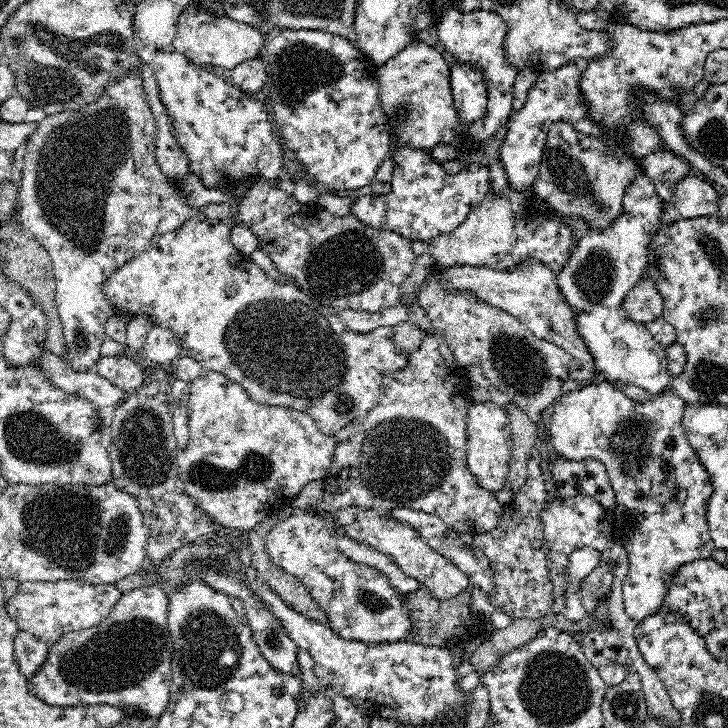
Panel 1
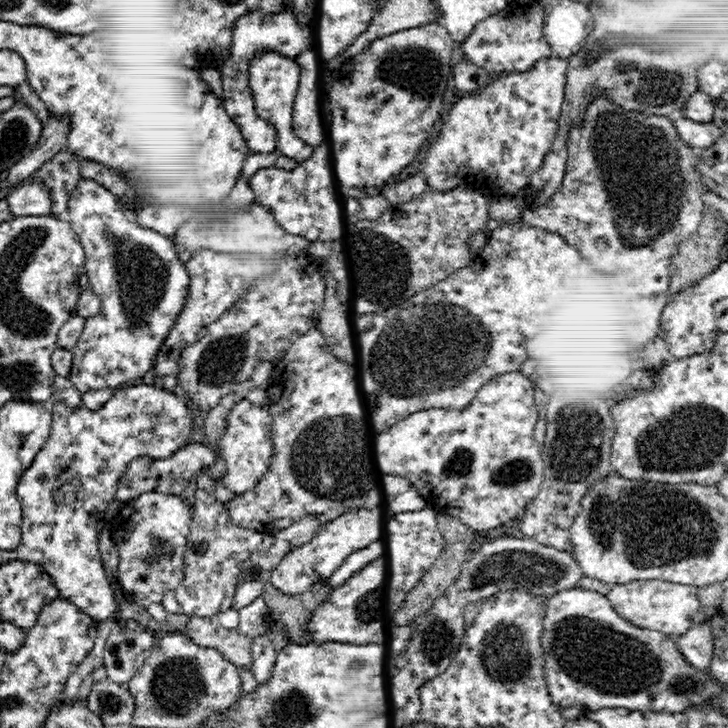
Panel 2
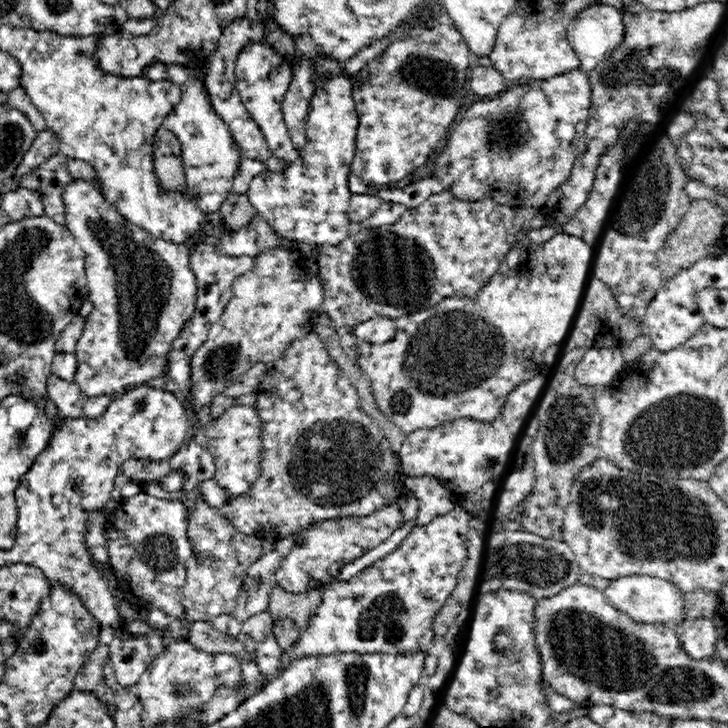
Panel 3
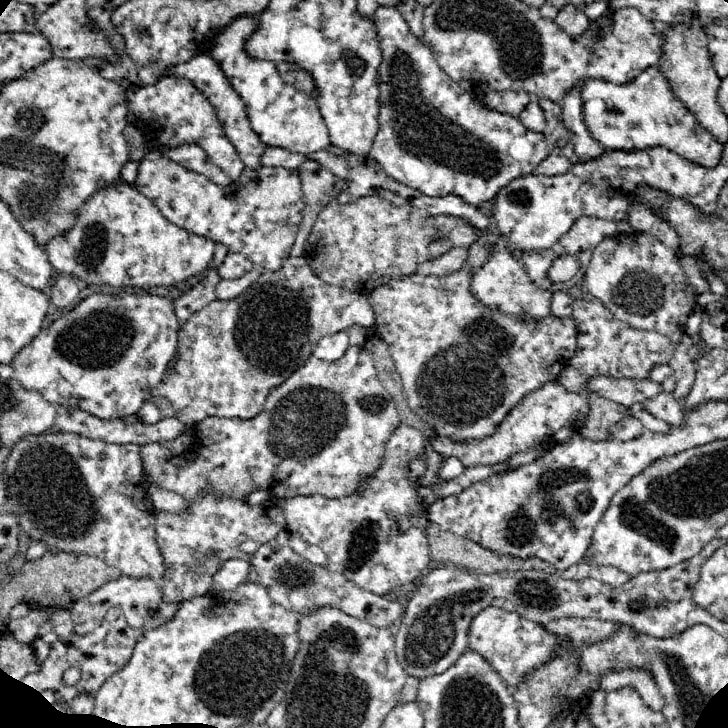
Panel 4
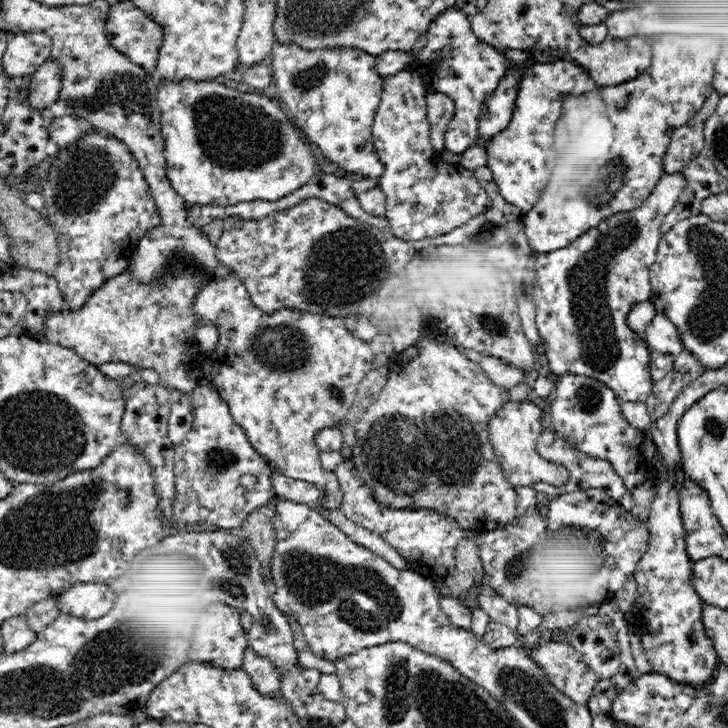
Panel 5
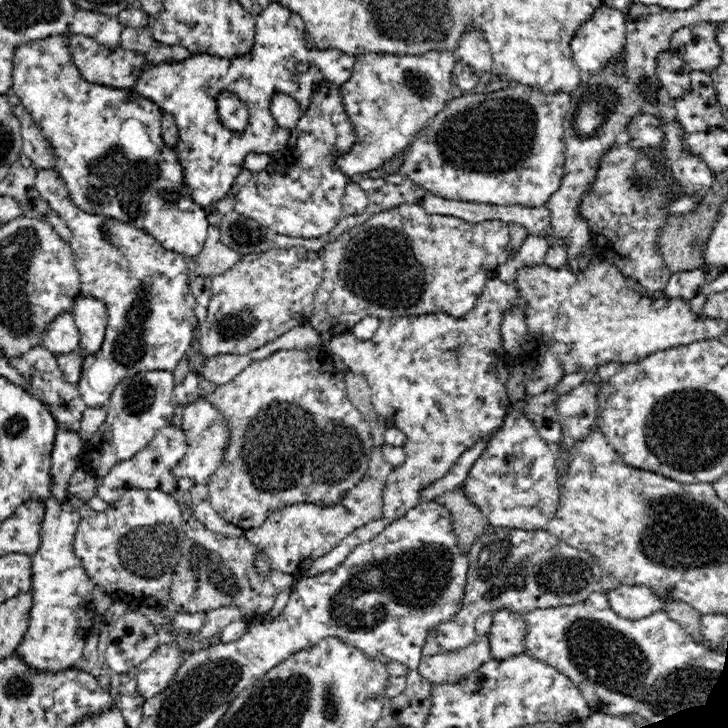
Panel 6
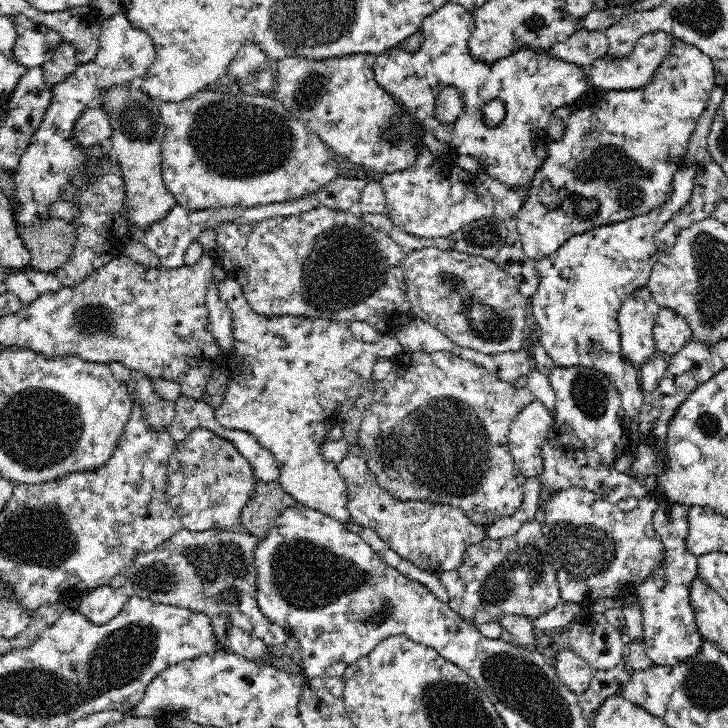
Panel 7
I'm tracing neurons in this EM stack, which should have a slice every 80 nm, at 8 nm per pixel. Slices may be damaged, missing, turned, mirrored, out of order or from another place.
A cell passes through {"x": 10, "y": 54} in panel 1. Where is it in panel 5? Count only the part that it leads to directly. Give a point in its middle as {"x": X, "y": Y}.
{"x": 101, "y": 85}

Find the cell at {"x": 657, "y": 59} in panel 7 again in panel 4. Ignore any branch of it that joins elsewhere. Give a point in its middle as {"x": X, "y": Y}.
{"x": 162, "y": 30}

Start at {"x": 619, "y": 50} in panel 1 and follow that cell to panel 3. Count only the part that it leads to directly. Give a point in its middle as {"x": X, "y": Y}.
{"x": 108, "y": 121}

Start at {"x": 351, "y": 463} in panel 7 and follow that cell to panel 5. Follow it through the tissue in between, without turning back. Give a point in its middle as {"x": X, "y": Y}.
{"x": 429, "y": 540}

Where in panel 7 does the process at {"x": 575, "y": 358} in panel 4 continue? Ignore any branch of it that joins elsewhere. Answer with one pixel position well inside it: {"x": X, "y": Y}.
{"x": 514, "y": 576}

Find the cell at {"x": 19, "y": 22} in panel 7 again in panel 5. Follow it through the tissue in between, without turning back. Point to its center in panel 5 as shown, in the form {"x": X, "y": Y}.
{"x": 26, "y": 53}

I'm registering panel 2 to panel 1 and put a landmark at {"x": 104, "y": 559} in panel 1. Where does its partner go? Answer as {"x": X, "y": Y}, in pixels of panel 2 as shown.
{"x": 618, "y": 559}

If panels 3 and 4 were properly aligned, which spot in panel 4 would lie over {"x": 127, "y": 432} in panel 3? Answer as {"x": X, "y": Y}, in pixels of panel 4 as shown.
{"x": 554, "y": 203}

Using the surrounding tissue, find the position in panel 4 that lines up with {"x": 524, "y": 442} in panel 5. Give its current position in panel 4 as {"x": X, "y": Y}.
{"x": 519, "y": 276}

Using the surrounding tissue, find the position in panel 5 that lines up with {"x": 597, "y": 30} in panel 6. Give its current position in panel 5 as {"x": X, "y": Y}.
{"x": 130, "y": 30}

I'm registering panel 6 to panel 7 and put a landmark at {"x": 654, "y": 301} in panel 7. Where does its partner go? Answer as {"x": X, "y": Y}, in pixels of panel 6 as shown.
{"x": 73, "y": 301}

